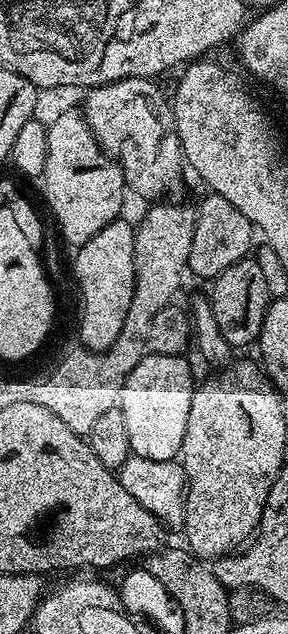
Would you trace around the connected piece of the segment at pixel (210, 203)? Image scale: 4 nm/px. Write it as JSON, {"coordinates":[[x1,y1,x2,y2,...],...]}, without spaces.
{"coordinates":[[212,191,206,194,201,201,201,206,198,204,195,209,197,218,191,235,191,255,187,269,190,274,194,273,197,277,212,279,227,271,231,263,239,263,250,256,249,248,253,245,255,230,247,215,243,215,239,207,227,203,223,195]]}

